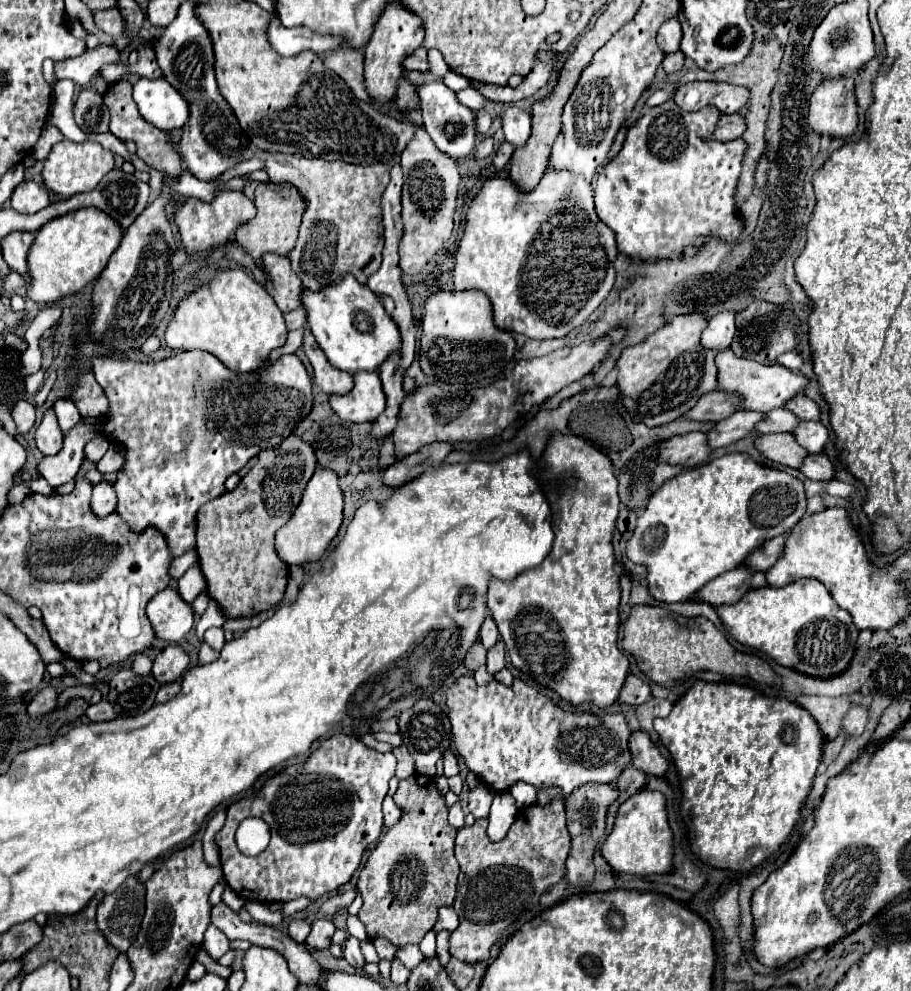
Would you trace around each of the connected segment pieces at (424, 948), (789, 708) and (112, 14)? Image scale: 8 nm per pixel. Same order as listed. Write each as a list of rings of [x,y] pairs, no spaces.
[[[429,931],[421,940],[419,946],[425,957],[433,957],[436,951],[436,934],[434,931]]]
[[[697,681],[675,705],[673,711],[667,717],[657,717],[653,721],[655,731],[659,733],[663,745],[669,749],[669,753],[673,755],[675,767],[679,771],[681,777],[681,817],[689,827],[689,841],[691,841],[691,849],[693,853],[709,863],[711,867],[729,867],[733,871],[747,871],[749,867],[759,865],[761,861],[765,861],[769,855],[773,855],[791,835],[793,827],[797,825],[799,817],[801,817],[801,809],[805,805],[805,799],[813,787],[813,779],[817,773],[817,767],[821,763],[821,753],[823,753],[823,743],[825,737],[821,735],[821,729],[817,727],[817,721],[805,711],[801,709],[797,703],[787,701],[787,699],[775,699],[775,697],[767,697],[751,687],[745,685],[737,685],[737,683],[705,683],[705,681]]]
[[[116,6],[93,13],[93,19],[95,19],[97,29],[101,29],[103,33],[111,37],[119,37],[123,34],[123,19]]]

